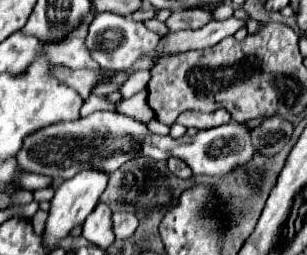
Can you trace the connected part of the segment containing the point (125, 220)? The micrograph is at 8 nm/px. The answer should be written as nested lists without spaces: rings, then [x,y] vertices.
[[[113,213],[113,223],[115,223],[113,231],[115,231],[117,239],[129,239],[139,225],[139,221],[133,213]]]

